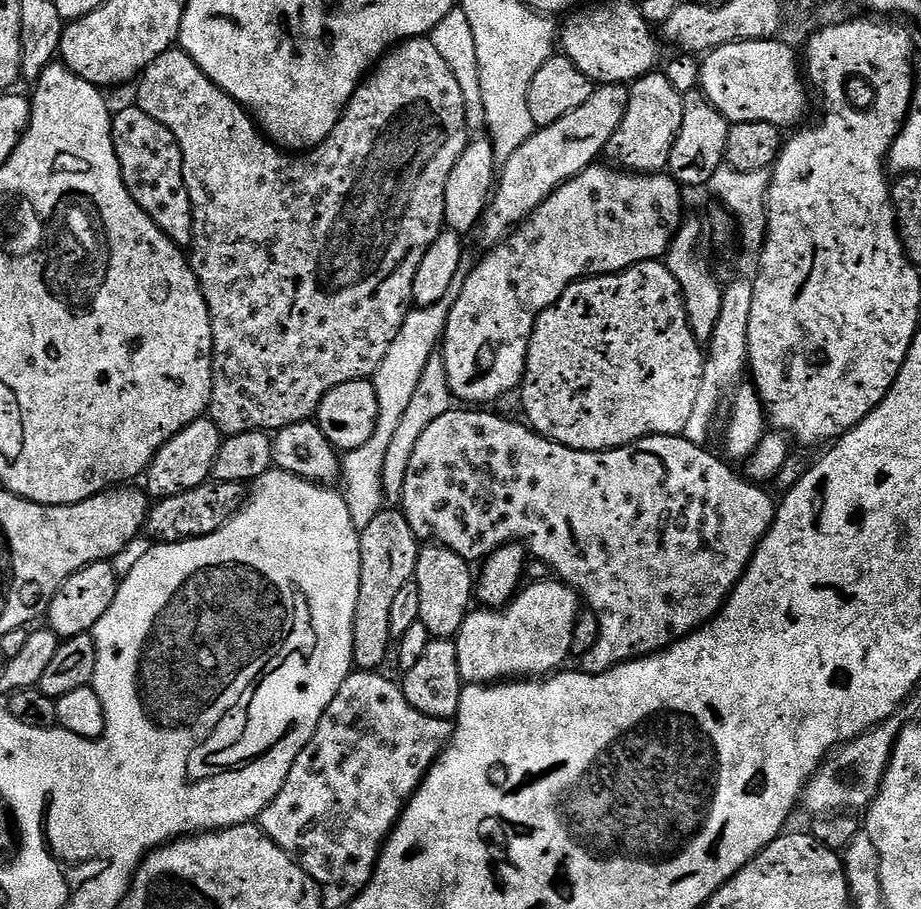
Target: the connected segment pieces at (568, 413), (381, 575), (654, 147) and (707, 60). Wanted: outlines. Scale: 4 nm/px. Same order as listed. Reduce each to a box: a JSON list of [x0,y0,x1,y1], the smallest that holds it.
[[518,260,705,452],[352,506,422,670],[607,70,683,173],[699,38,809,130]]

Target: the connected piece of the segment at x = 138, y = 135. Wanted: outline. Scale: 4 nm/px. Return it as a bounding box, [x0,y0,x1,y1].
[112,106,192,249]

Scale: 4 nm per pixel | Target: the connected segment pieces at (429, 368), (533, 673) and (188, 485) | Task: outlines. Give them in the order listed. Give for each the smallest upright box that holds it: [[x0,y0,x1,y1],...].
[[382,355,454,506],[454,578,582,685],[142,418,222,501]]

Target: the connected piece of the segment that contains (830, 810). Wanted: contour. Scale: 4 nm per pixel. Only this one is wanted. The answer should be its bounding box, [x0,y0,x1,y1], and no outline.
[803,718,902,814]

